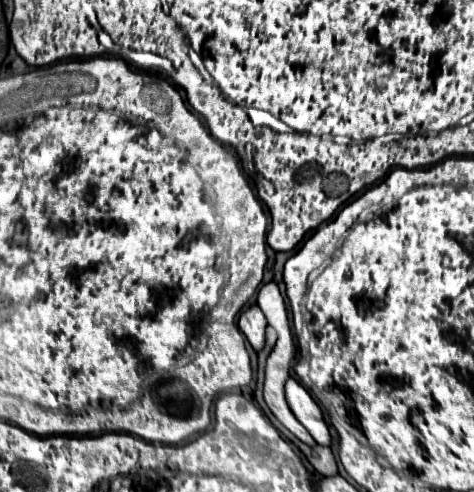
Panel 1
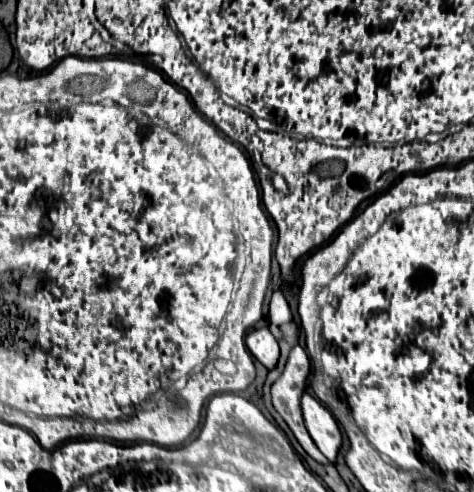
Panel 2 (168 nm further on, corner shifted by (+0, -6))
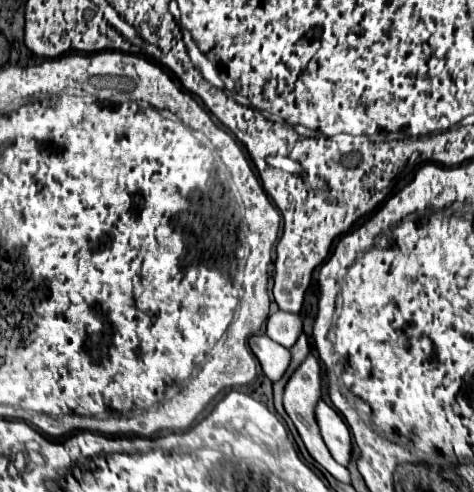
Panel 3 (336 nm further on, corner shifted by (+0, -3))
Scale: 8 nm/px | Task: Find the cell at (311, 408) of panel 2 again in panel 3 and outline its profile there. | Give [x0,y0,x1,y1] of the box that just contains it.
[316,401,352,467]

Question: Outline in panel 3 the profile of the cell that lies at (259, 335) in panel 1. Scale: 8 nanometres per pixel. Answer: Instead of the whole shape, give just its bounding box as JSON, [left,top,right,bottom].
[250,335,290,383]

